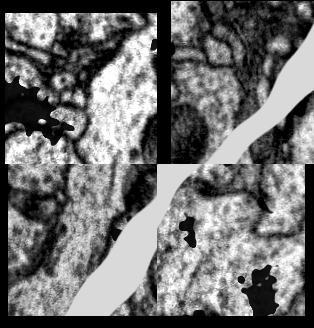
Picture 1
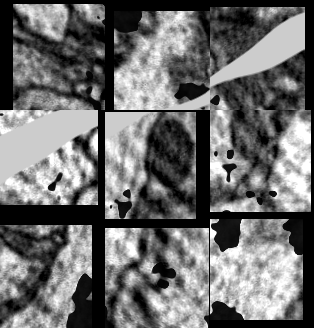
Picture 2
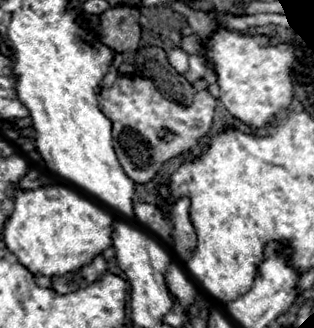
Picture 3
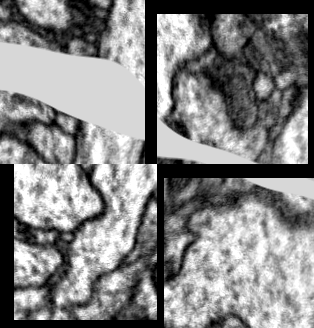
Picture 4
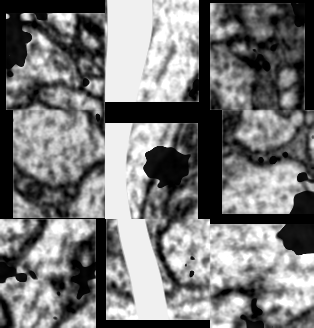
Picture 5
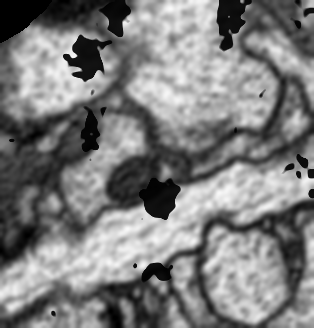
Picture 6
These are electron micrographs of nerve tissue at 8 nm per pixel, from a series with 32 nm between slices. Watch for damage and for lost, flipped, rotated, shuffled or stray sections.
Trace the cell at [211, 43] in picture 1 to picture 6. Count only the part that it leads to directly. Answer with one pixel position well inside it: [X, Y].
[51, 203]

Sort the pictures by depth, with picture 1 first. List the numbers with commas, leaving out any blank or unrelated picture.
1, 2, 6, 5, 3, 4

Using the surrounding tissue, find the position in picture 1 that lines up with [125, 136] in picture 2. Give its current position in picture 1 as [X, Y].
[122, 122]

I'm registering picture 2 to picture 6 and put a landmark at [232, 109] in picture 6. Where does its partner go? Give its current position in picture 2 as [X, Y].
[187, 297]

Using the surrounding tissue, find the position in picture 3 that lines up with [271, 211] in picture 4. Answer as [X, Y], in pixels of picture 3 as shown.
[240, 132]

